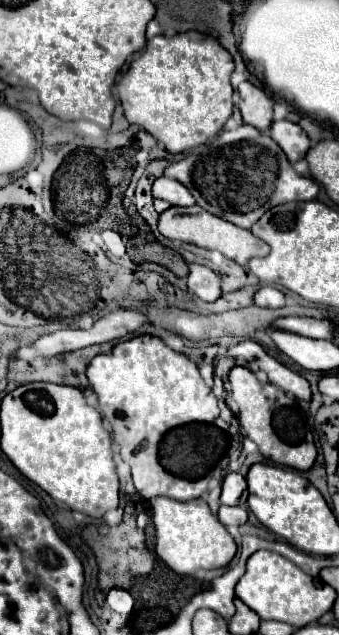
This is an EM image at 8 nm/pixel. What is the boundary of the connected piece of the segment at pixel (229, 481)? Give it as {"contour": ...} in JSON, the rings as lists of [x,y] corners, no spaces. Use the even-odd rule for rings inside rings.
{"contour":[[[227,474],[223,479],[223,492],[220,504],[225,506],[241,506],[247,500],[247,482],[241,474]]]}

